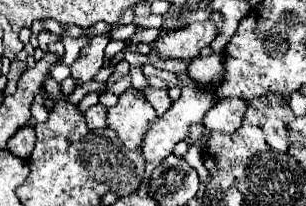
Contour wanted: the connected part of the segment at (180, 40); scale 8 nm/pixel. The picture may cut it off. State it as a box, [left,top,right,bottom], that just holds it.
[150,21,216,61]

